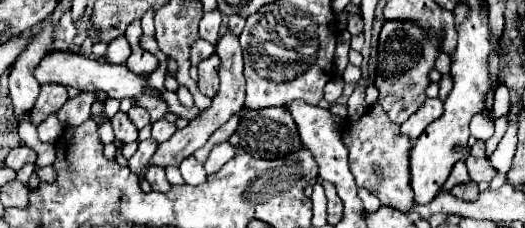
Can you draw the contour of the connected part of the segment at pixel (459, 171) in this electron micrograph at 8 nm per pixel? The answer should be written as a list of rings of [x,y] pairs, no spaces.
[[[457,162],[451,170],[451,176],[447,178],[447,182],[443,184],[443,190],[451,190],[455,184],[463,184],[463,182],[471,182],[469,174],[467,174],[467,166],[465,162]]]

